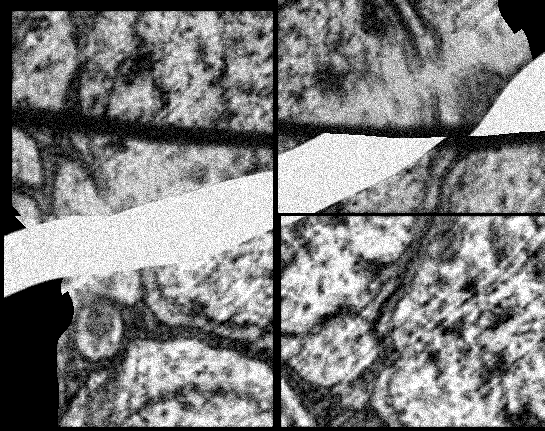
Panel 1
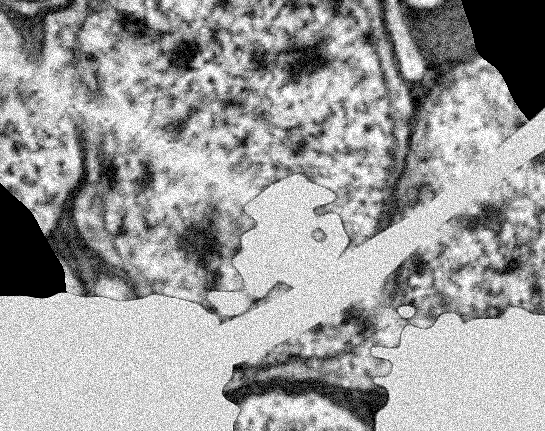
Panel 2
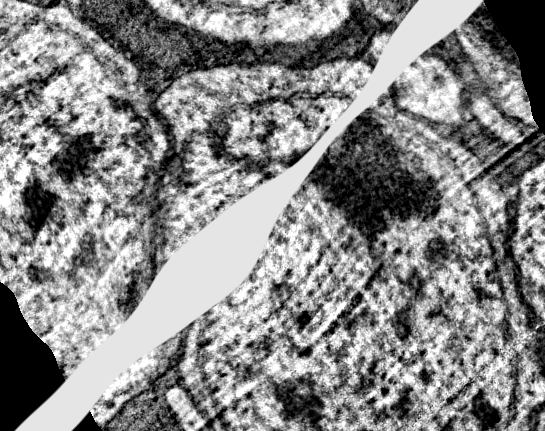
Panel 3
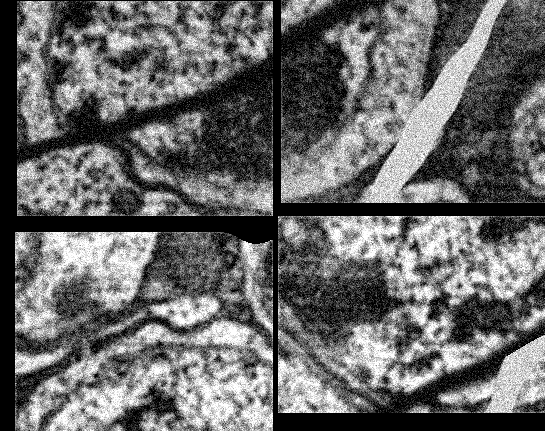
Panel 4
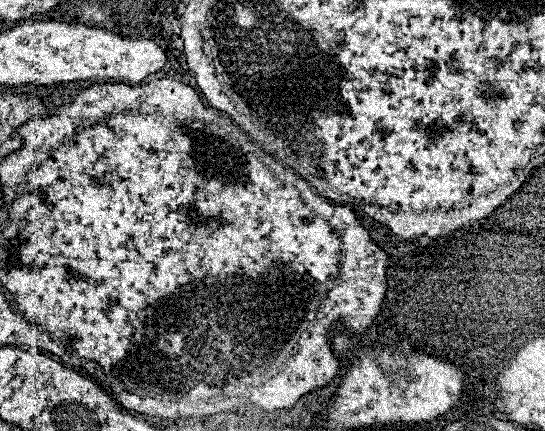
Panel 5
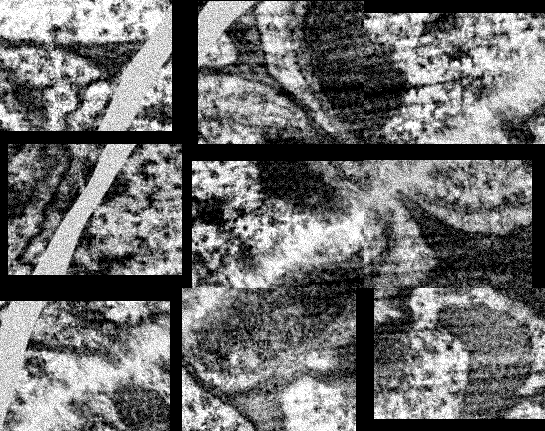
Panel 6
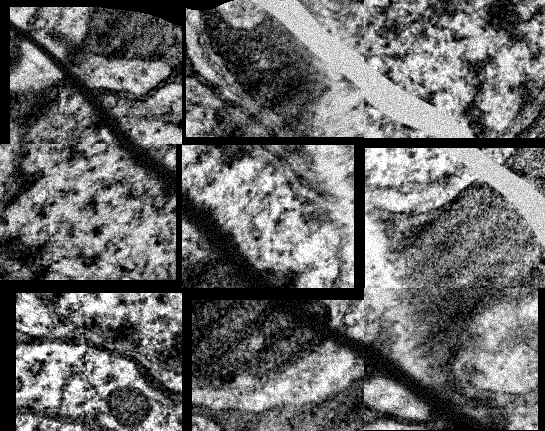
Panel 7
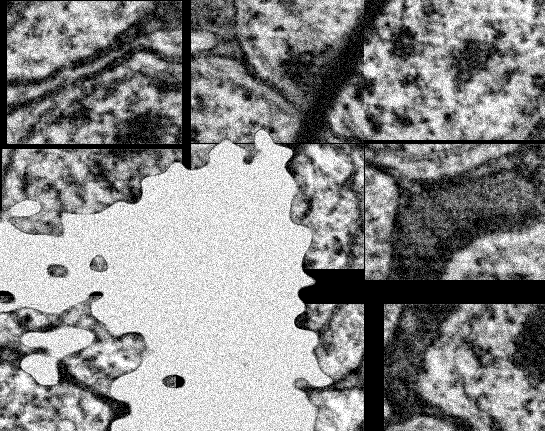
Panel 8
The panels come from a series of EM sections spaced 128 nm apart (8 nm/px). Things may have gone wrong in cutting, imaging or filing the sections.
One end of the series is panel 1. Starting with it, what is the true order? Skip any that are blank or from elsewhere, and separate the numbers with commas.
1, 2, 3, 8, 4, 7, 5, 6

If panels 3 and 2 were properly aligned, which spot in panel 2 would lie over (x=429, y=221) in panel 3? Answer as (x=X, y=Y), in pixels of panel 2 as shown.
(x=152, y=203)

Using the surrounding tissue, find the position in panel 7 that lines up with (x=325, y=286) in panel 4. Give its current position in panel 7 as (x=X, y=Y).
(x=274, y=57)

